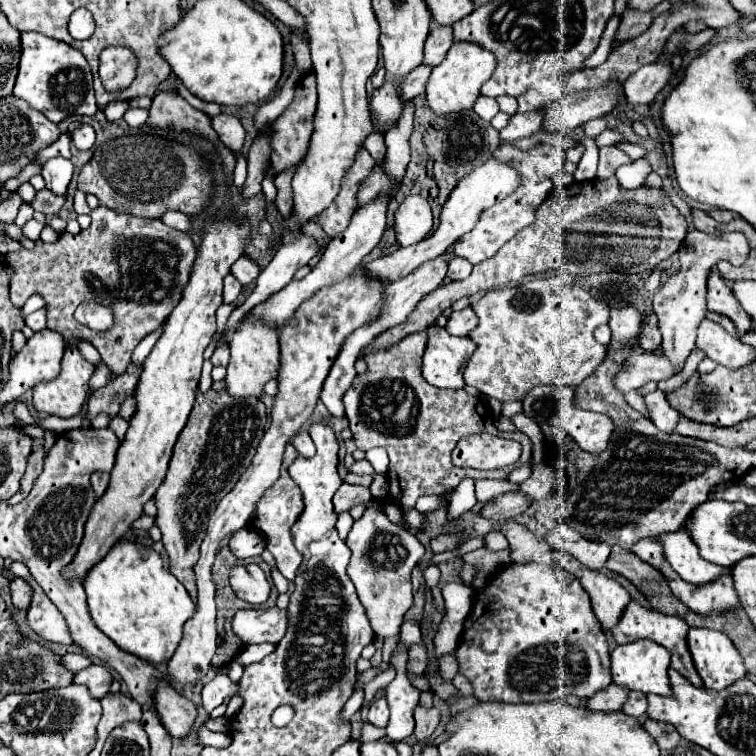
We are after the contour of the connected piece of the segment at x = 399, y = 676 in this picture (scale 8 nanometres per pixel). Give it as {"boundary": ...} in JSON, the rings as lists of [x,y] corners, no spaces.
{"boundary":[[[402,652],[390,659],[396,668],[395,680],[387,688],[387,702],[391,708],[389,724],[387,724],[387,738],[391,740],[405,740],[413,734],[413,710],[419,704],[419,690],[409,682],[405,676],[408,653]]]}

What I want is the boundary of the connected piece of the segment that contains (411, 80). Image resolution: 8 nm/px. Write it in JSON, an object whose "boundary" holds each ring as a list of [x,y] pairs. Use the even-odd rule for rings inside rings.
{"boundary":[[[417,66],[415,70],[411,70],[403,82],[397,84],[397,92],[403,100],[409,100],[409,98],[415,98],[419,94],[425,92],[425,84],[427,84],[427,78],[431,74],[431,68],[427,66]]]}

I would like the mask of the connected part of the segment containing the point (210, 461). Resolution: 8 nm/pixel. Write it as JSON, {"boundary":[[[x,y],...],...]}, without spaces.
{"boundary":[[[211,388],[205,394],[197,394],[189,420],[177,438],[167,478],[155,492],[157,526],[169,554],[171,574],[187,588],[193,600],[197,598],[193,566],[199,560],[199,546],[207,534],[209,516],[251,464],[265,434],[265,424],[267,414],[259,398],[233,398],[225,390],[217,392]]]}

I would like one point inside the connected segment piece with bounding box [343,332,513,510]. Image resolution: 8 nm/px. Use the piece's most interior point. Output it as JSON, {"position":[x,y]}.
{"position":[391,406]}

